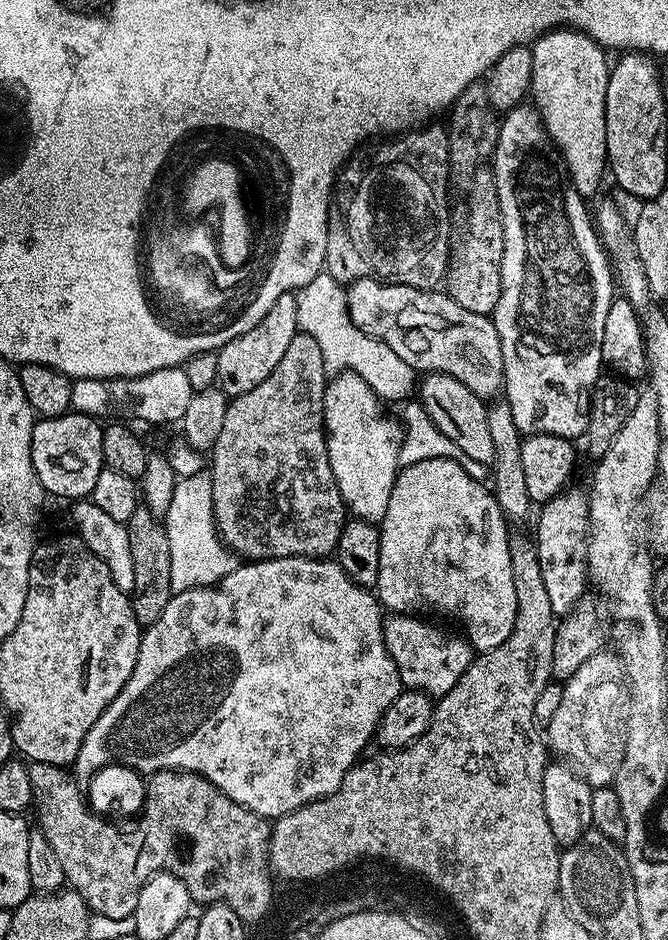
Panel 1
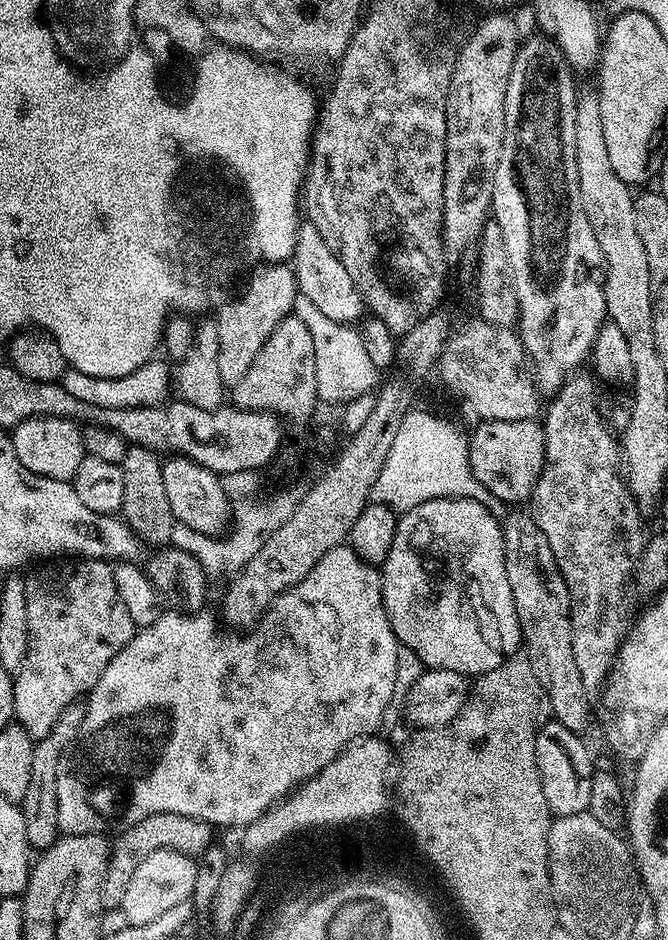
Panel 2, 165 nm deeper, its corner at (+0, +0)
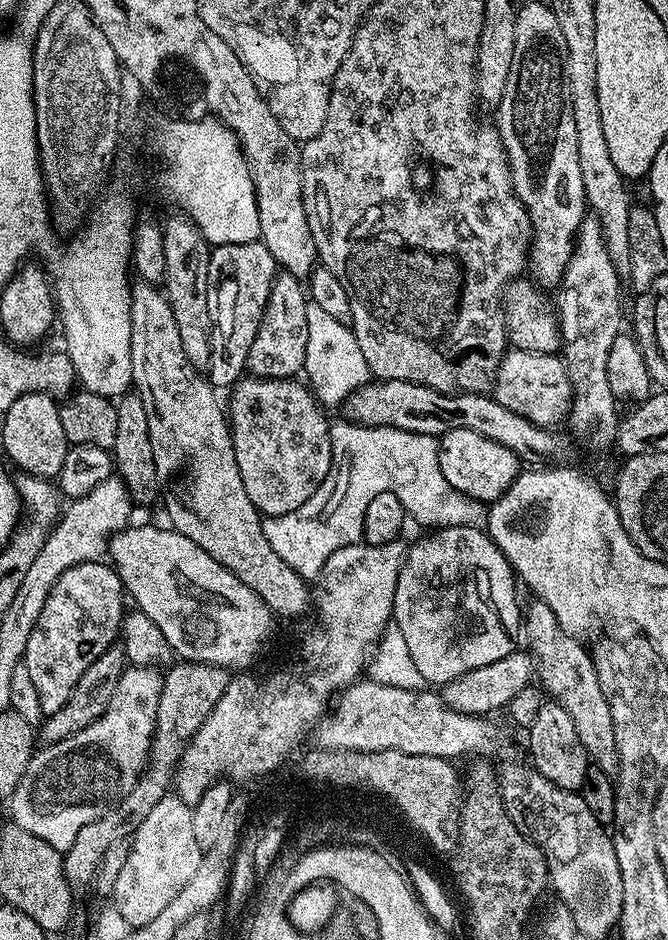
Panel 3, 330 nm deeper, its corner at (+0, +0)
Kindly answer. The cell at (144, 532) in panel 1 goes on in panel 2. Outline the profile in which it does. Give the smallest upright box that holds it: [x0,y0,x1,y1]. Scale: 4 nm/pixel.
[120,445,176,548]

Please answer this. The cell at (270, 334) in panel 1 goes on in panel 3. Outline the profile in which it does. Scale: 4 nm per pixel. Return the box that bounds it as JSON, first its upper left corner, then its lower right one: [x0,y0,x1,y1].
[206,240,278,390]

